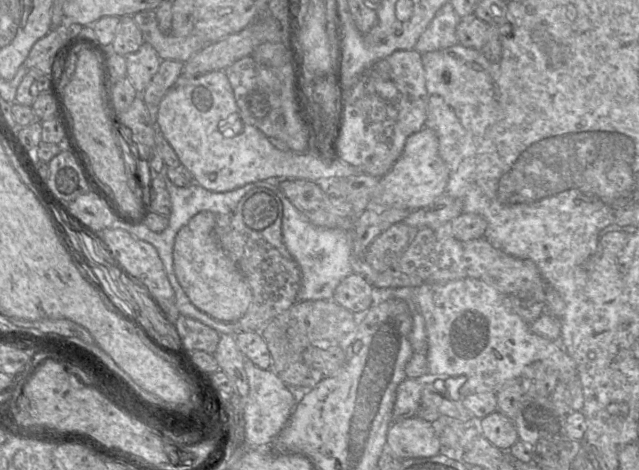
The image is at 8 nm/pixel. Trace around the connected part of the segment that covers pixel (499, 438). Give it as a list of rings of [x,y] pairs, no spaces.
[[[500,411],[482,418],[477,426],[482,435],[502,451],[508,451],[519,440],[514,421]]]

